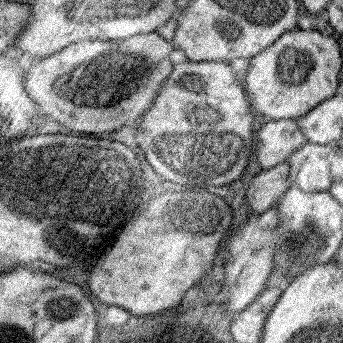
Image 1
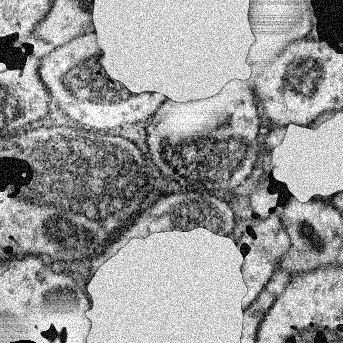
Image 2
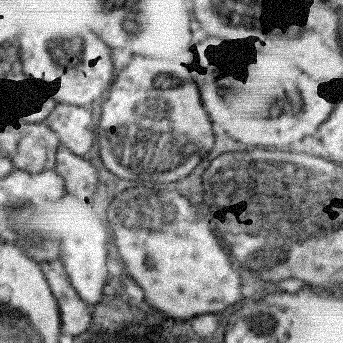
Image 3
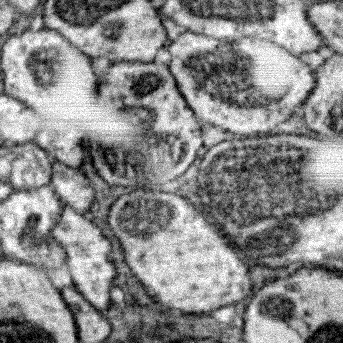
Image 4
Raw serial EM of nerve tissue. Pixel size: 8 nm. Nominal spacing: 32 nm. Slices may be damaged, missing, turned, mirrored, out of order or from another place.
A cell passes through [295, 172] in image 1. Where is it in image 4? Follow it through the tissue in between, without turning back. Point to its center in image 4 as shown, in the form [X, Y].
[29, 171]

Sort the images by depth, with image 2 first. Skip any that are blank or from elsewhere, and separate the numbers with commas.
2, 4, 1, 3

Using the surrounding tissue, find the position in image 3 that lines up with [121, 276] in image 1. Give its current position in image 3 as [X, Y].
[205, 282]

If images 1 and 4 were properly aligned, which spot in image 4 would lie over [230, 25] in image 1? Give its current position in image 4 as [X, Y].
[112, 25]

